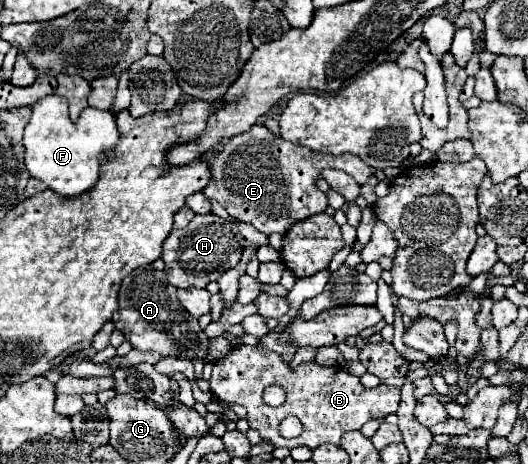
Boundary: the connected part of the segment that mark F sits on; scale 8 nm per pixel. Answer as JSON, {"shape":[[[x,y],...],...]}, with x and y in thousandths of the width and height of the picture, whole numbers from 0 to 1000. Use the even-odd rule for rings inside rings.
{"shape":[[[95,203],[61,224],[61,254],[45,276],[45,349],[57,379],[83,392],[106,418],[152,422],[182,401],[189,349],[212,332],[223,306],[227,289],[212,241],[167,228],[148,263],[133,263],[125,216],[110,203]]]}

